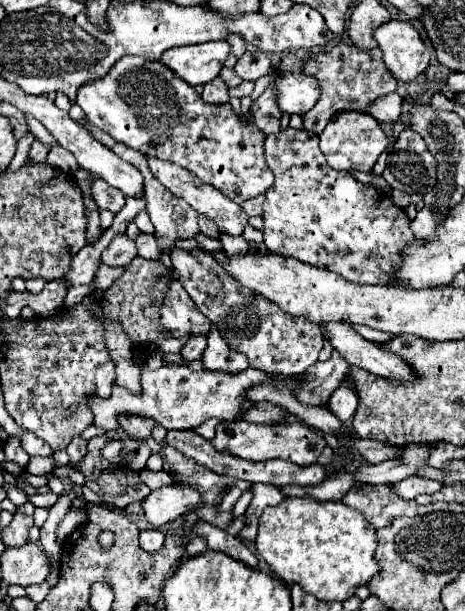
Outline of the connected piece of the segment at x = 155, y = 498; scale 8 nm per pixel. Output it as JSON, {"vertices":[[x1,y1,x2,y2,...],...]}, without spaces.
{"vertices":[[171,484,153,490,143,500,143,510,145,510,145,518,155,528,161,528,183,514,195,512,199,504,203,504,203,496,199,496,195,488,187,488,187,484]]}

